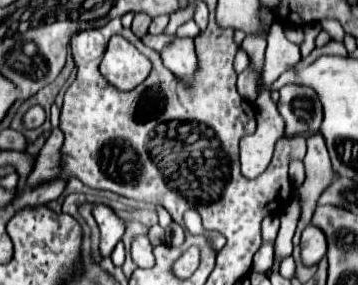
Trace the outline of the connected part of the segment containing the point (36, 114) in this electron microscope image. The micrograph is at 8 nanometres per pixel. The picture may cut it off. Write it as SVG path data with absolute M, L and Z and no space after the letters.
M41 106L29 108L29 112L27 112L25 118L23 118L25 128L39 128L43 122L45 122L45 112L43 112Z

